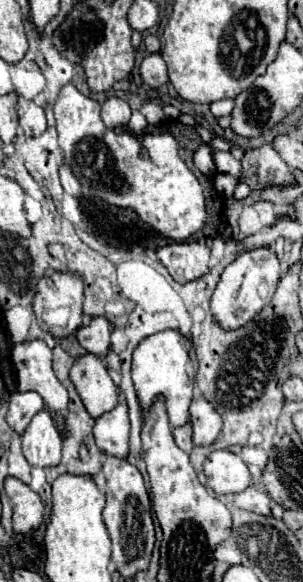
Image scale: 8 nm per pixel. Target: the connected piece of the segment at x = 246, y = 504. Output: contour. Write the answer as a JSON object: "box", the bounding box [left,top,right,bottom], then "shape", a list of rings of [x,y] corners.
{"box":[234,486,270,516],"shape":[[[254,486],[246,488],[244,492],[240,494],[234,494],[234,506],[242,508],[242,510],[250,510],[250,512],[256,512],[256,514],[262,514],[262,516],[270,516],[270,496]]]}

